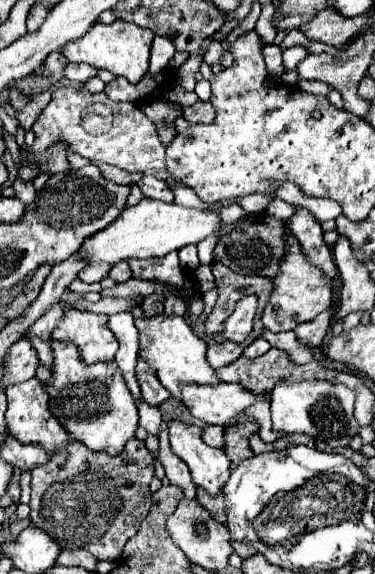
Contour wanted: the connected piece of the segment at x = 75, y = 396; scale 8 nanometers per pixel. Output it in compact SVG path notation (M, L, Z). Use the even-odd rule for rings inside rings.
M53 341L53 353L53 377L47 383L51 413L75 439L81 439L91 451L119 455L125 443L135 437L139 417L131 391L127 389L117 363L87 365L79 359L75 345L59 341Z

